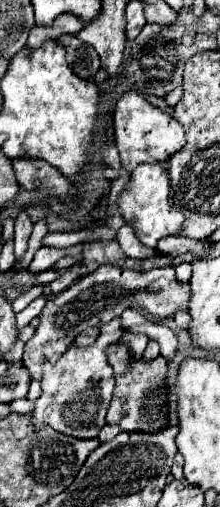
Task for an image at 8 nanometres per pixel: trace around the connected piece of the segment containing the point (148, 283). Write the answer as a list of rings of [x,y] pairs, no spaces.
[[[99,266],[95,272],[87,274],[67,290],[57,296],[51,296],[39,316],[39,326],[35,336],[23,348],[23,364],[29,370],[33,380],[41,380],[41,364],[45,360],[57,360],[61,352],[75,340],[79,332],[89,326],[103,326],[109,320],[121,316],[125,308],[143,308],[157,320],[167,320],[175,312],[189,308],[191,288],[189,282],[179,282],[175,278],[175,268],[153,268],[153,270],[127,270],[119,266]]]

